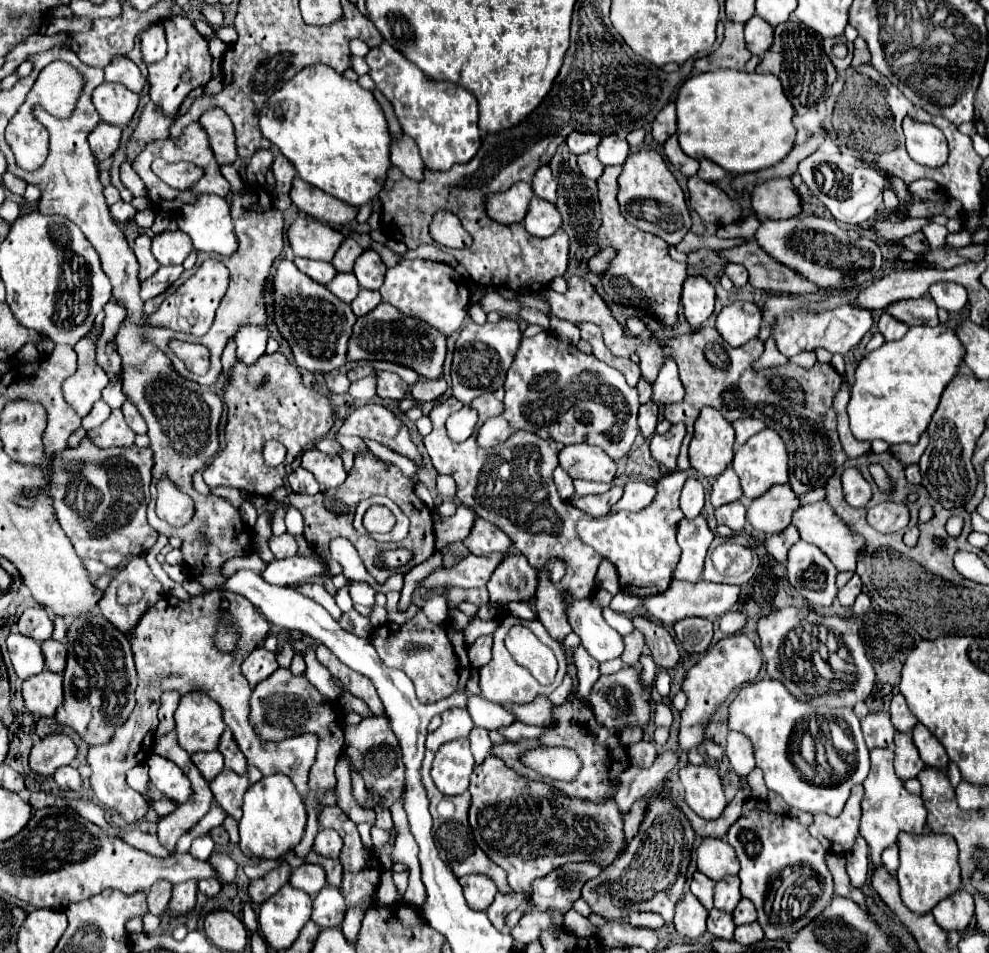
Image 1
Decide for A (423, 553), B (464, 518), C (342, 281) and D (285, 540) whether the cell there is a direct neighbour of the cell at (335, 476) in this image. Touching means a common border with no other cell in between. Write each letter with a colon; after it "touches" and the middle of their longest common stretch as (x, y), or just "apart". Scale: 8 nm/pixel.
A: touches (335, 488)
B: apart
C: apart
D: apart

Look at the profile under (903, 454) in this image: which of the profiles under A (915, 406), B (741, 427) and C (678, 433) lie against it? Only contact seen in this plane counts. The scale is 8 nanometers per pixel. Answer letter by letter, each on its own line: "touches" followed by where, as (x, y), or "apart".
A: touches (909, 442)
B: apart
C: apart

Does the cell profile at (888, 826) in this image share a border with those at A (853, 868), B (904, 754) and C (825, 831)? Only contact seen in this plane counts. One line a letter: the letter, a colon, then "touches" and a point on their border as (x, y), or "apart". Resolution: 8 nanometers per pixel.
A: touches (869, 850)
B: touches (894, 767)
C: touches (860, 809)

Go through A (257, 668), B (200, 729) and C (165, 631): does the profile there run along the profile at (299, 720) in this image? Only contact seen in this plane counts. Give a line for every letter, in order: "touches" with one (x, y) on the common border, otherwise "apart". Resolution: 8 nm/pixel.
A: touches (265, 678)
B: apart
C: touches (258, 734)

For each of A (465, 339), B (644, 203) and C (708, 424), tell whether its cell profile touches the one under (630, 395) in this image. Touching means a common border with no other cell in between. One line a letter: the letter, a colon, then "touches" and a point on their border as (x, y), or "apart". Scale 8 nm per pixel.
A: touches (512, 362)
B: apart
C: apart

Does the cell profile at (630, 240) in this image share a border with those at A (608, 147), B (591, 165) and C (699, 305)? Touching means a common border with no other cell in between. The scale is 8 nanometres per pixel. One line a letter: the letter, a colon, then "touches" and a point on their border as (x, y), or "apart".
A: touches (613, 165)
B: touches (601, 174)
C: touches (682, 289)

